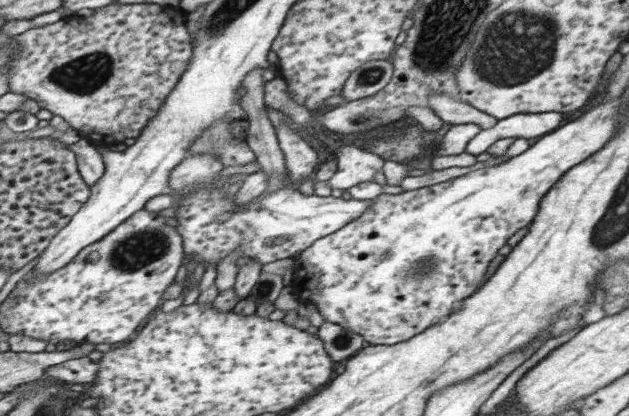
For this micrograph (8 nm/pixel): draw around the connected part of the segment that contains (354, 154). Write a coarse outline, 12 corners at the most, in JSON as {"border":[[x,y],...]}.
{"border":[[354,145],[327,156],[338,161],[327,180],[348,190],[375,181],[384,166],[380,155]]}

